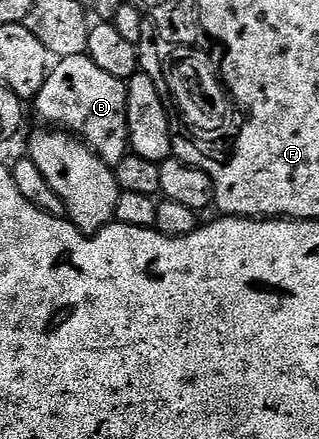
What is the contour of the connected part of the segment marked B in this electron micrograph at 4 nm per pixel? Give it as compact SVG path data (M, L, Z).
M87 54L58 59L47 71L44 85L37 97L33 99L32 107L38 110L39 117L46 122L43 124L53 125L81 139L110 167L115 167L130 151L130 130L126 116L126 83L104 73L104 69L97 67L96 61L92 61Z

